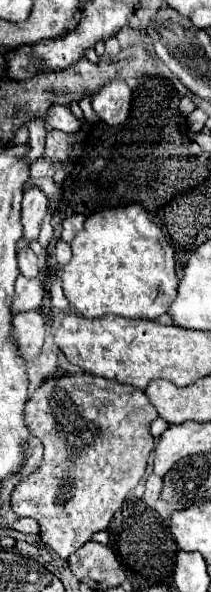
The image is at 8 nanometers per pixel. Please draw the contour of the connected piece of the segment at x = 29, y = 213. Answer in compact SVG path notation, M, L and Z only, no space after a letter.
M38 187L28 189L24 193L24 201L22 201L22 227L24 227L24 239L34 241L38 239L38 231L40 231L40 223L46 215L46 193Z

